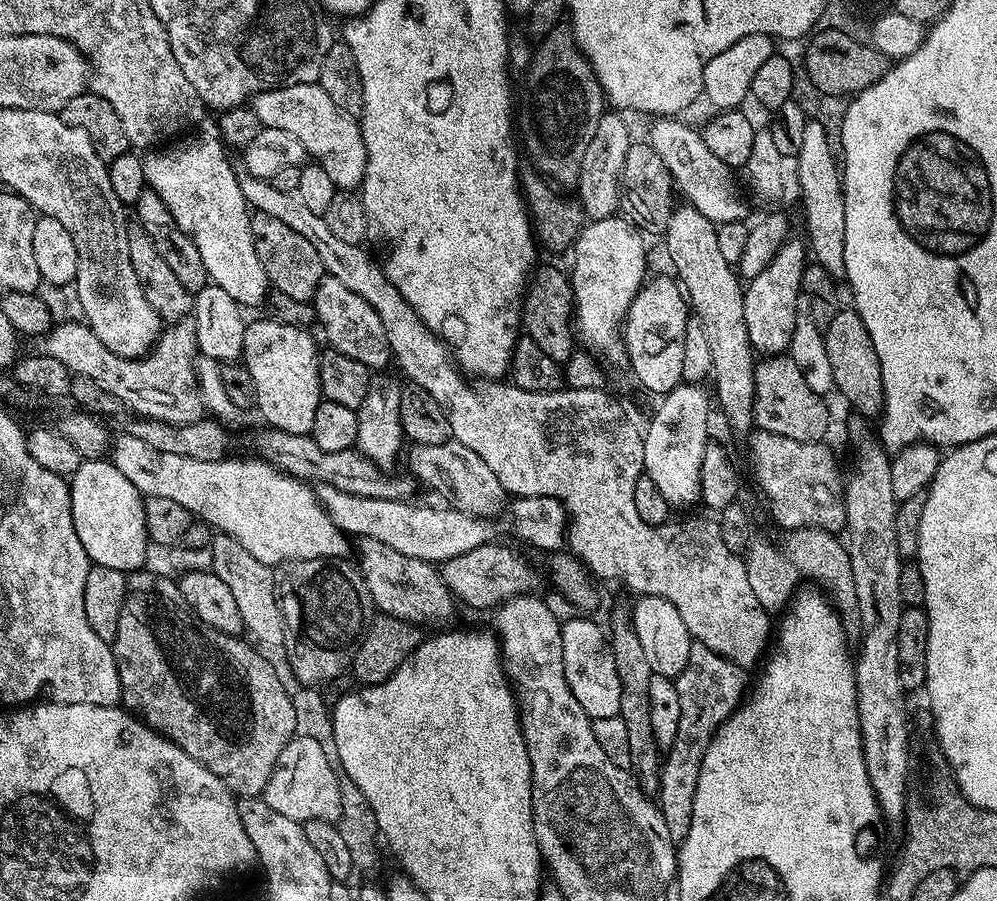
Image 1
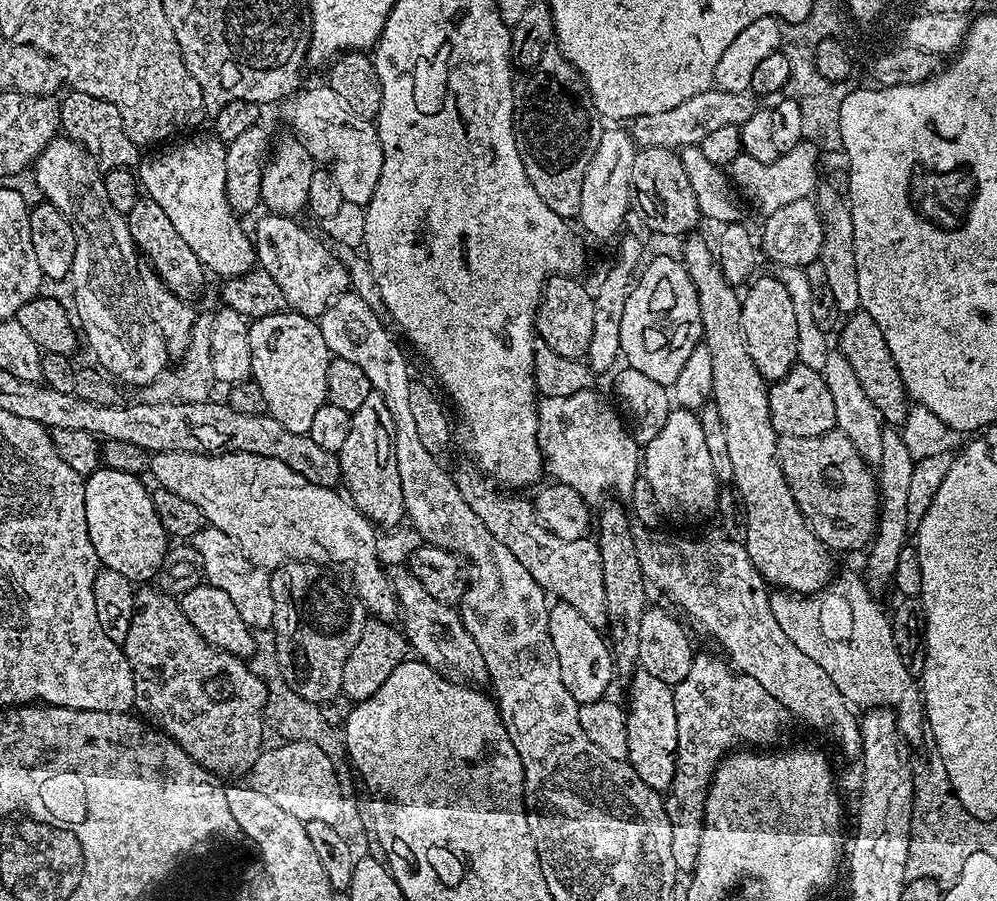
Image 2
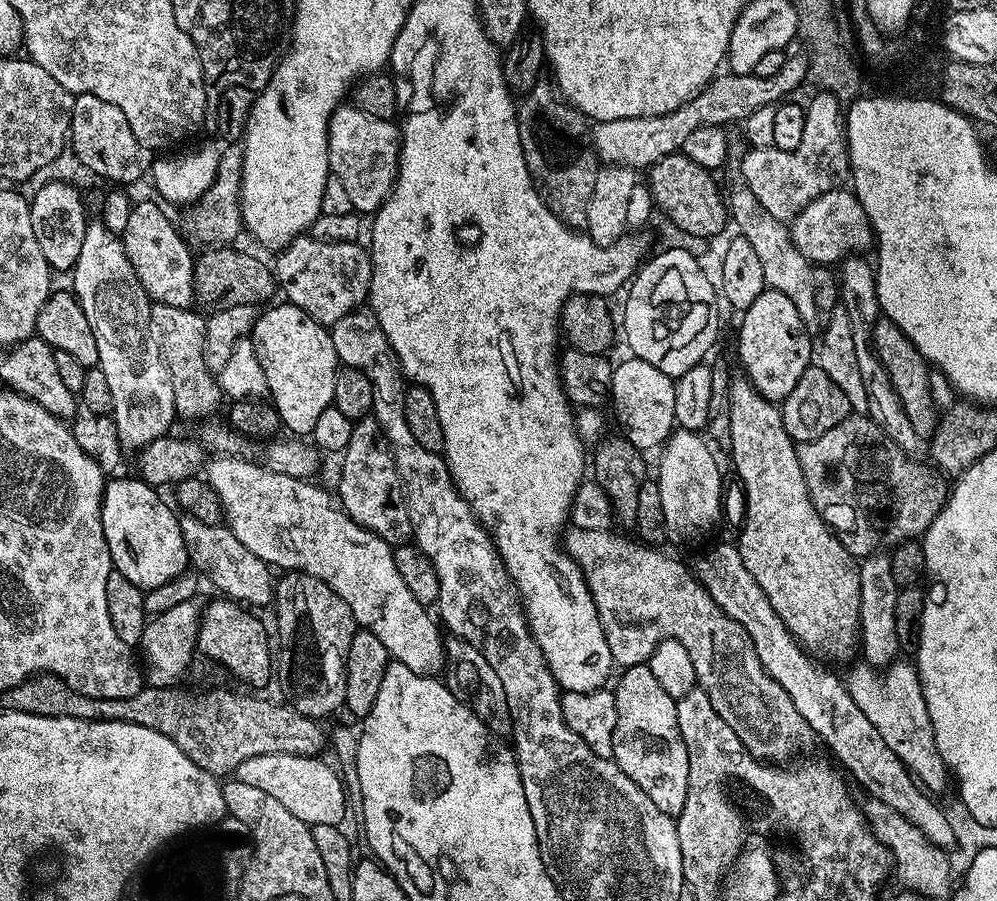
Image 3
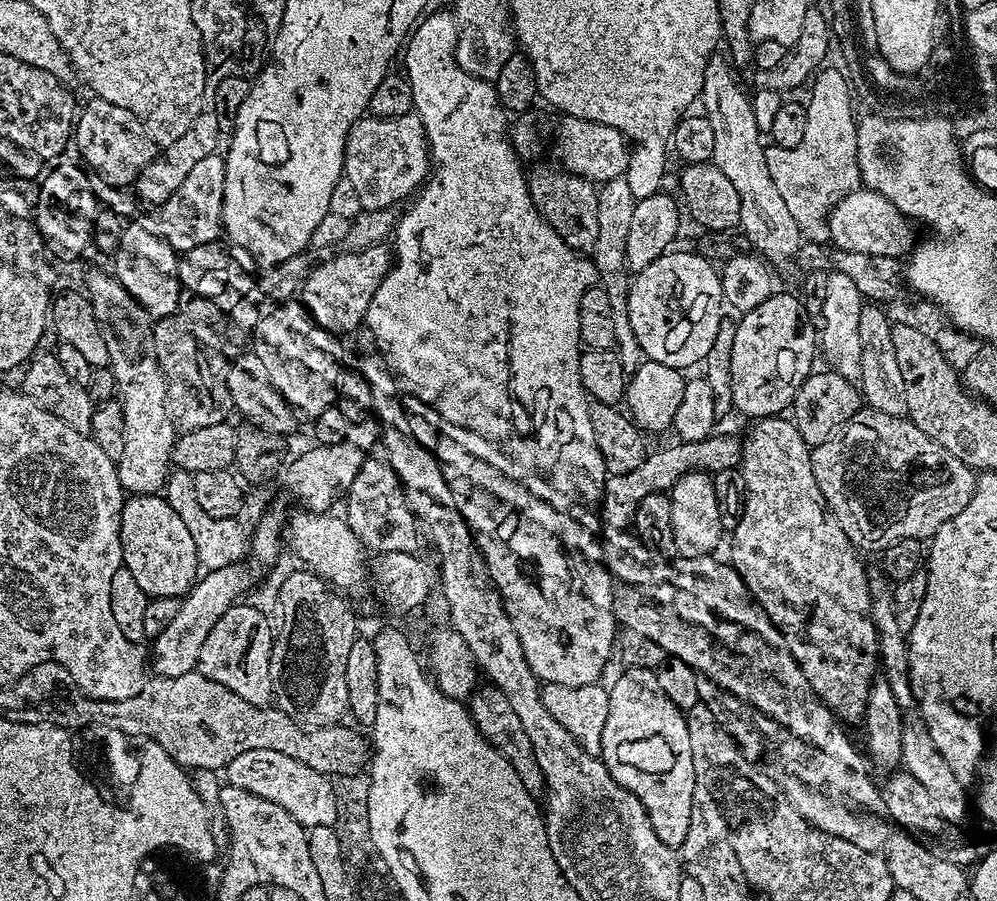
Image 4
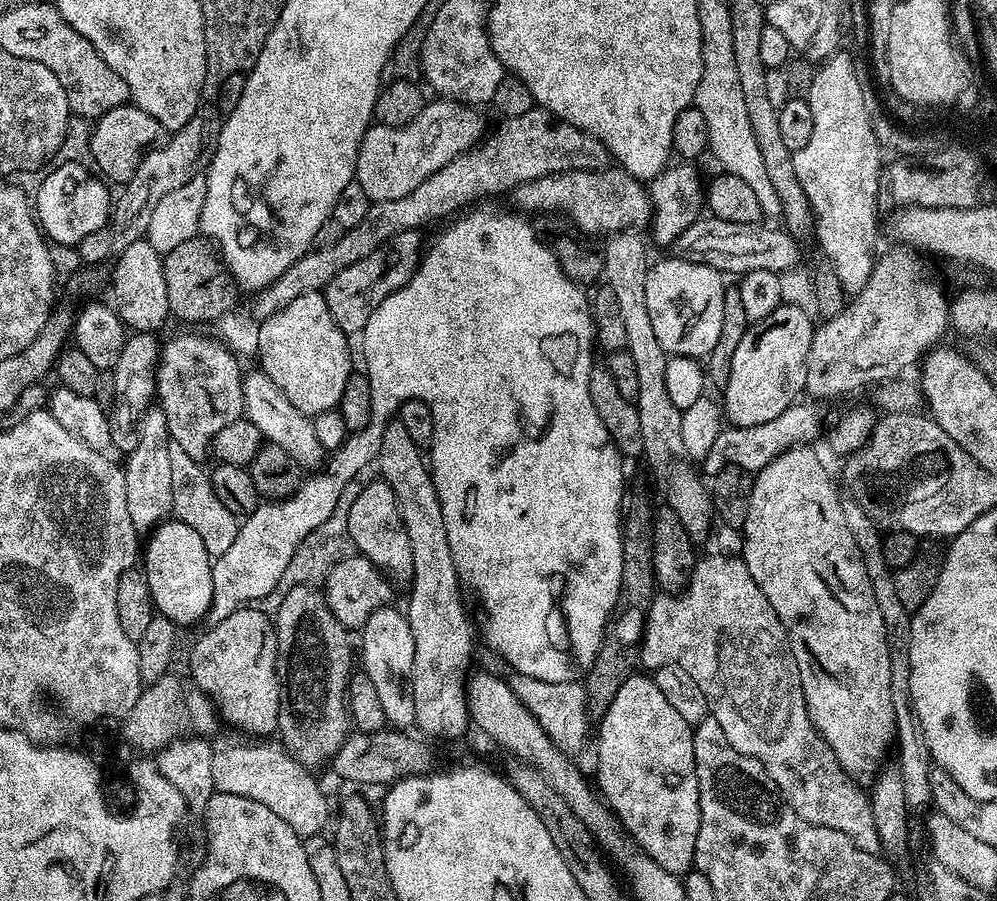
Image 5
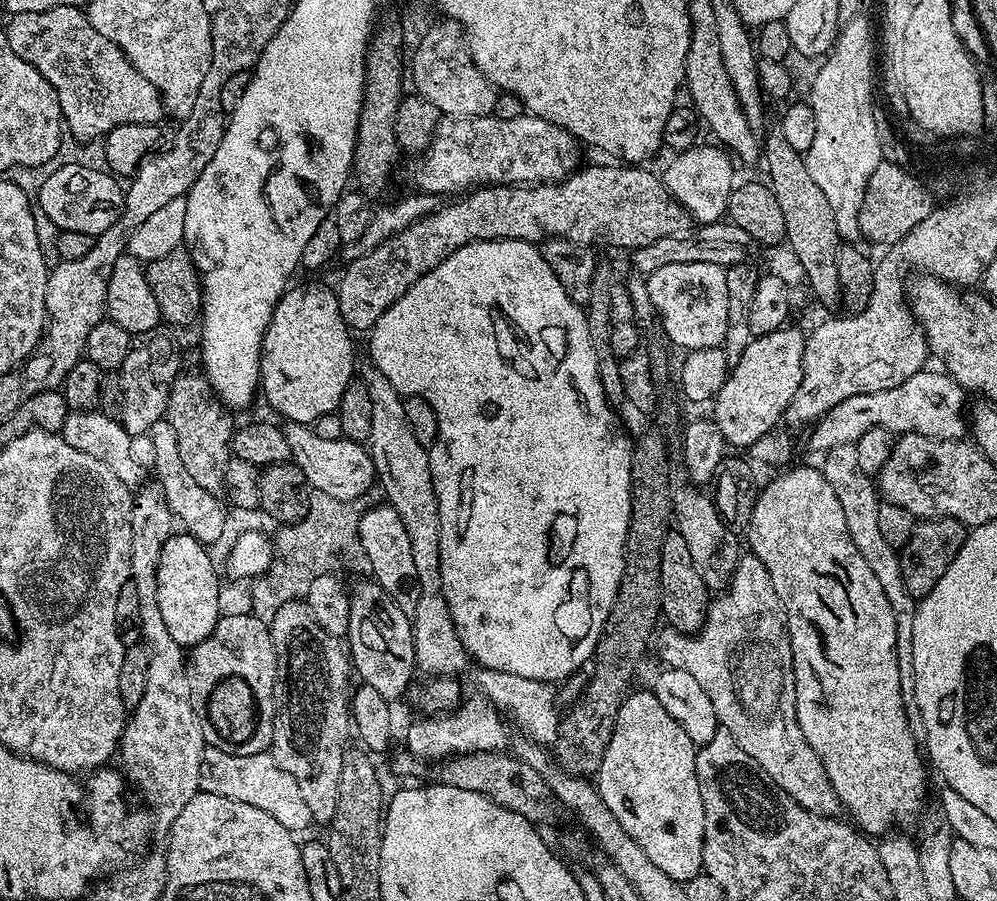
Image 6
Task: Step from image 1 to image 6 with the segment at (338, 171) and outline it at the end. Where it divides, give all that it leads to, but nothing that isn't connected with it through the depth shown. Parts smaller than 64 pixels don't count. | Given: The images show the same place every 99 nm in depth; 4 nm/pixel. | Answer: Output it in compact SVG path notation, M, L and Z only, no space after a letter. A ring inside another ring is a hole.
M531 114L518 118L444 118L436 125L427 150L417 159L420 161L412 180L419 191L433 194L459 193L473 186L550 184L564 180L581 167L580 151L580 141L567 130Z

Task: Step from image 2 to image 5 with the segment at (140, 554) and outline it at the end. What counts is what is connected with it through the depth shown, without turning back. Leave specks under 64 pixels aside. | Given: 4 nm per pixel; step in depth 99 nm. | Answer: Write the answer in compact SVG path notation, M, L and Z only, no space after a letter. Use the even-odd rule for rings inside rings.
M169 518L147 533L145 540L148 541L145 544L143 541L142 544L142 571L150 586L155 611L177 626L203 621L212 605L212 560L201 536L195 530L190 530L190 526L186 526L181 520Z

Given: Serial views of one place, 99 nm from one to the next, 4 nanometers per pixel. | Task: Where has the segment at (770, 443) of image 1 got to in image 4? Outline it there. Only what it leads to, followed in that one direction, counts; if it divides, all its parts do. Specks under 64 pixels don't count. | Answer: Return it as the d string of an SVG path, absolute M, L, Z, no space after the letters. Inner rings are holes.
M867 406L861 408L856 415L849 417L847 423L822 444L811 449L811 469L814 470L815 481L818 482L823 498L827 502L828 511L834 514L835 520L845 531L851 544L857 548L857 551L864 554L867 552L879 554L884 551L886 546L890 546L895 540L902 538L927 541L943 524L950 522L950 518L954 518L954 514L962 514L962 510L966 510L966 502L970 502L970 498L976 493L978 479L977 473L970 466L966 466L966 462L954 458L954 454L950 454L950 450L946 450L946 446L934 442L934 438L930 438L930 434L922 434L922 430L918 430L918 426L914 426L911 420L902 416L891 416Z

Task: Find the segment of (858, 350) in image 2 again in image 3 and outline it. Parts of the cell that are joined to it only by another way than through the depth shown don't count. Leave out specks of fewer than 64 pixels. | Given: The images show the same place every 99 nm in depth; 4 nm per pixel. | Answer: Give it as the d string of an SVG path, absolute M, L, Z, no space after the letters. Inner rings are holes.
M883 318L872 325L872 351L882 362L886 374L890 374L890 382L906 410L906 418L910 418L910 426L914 426L922 438L931 437L938 423L938 409L931 398L930 368L924 355L914 346L914 342L910 342L910 338L906 338L906 334L902 334L902 330L898 330L894 322Z

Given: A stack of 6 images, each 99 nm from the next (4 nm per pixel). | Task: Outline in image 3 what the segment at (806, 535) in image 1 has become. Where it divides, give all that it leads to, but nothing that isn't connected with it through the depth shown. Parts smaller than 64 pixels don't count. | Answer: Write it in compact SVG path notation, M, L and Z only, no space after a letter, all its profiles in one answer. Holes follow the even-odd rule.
M897 659L879 672L867 662L859 662L846 675L850 698L858 702L858 710L870 718L870 723L882 734L882 742L894 750L904 767L912 773L917 784L929 794L944 792L950 788L950 773L938 754L938 742L934 742L934 726L926 710L926 698L922 694L920 676L915 663Z

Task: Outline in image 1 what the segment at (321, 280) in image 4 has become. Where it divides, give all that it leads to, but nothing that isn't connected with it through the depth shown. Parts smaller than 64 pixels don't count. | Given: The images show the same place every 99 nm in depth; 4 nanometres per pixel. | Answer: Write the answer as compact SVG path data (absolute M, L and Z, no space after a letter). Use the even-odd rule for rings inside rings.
M253 211L250 216L250 230L258 262L262 262L262 270L268 276L269 285L287 297L311 301L320 285L320 279L326 274L318 258L318 250L314 250L314 246L310 246L310 242L306 242L302 234L290 230L290 226L278 222L278 218L270 218L270 214Z

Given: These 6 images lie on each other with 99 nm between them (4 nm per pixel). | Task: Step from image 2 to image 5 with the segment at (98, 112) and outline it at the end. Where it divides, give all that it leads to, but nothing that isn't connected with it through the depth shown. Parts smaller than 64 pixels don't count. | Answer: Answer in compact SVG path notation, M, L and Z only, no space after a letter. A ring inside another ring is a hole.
M129 102L120 104L114 110L106 110L106 114L95 117L92 137L88 140L88 148L92 151L92 160L96 163L95 171L105 181L116 186L123 186L138 170L142 158L165 139L166 129L163 128L146 110L137 108Z

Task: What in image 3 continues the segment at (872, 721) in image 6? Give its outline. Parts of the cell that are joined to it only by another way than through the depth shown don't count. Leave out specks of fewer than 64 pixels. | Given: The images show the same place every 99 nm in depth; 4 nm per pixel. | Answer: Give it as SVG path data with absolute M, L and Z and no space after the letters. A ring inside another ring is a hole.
M746 378L733 379L728 397L730 398L730 426L728 427L730 430L730 455L732 455L732 464L736 467L737 473L735 472L735 475L744 486L744 497L748 503L744 523L739 529L739 532L741 532L738 547L742 554L742 562L746 562L746 570L750 570L750 574L754 574L754 582L758 582L758 586L762 586L762 594L766 594L766 598L770 598L770 606L774 606L778 618L782 618L782 622L790 630L790 634L799 642L800 647L805 652L813 657L823 658L825 661L844 660L851 654L852 647L857 647L860 631L860 587L858 586L860 565L858 560L847 552L846 547L843 546L826 521L819 516L818 510L815 509L814 502L811 501L811 496L807 490L807 484L803 480L802 467L799 466L798 454L796 453L796 444L793 443L790 434L786 434L786 426L780 416L780 408L773 401L767 400L762 394L758 394L756 387Z

